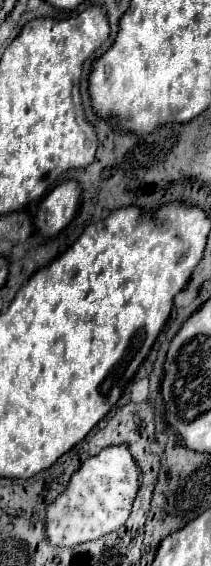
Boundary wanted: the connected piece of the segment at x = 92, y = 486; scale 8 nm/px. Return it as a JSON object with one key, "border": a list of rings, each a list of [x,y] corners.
{"border":[[[114,445],[102,449],[98,455],[88,457],[82,467],[72,475],[68,489],[56,497],[48,507],[46,533],[52,545],[72,547],[84,541],[98,539],[122,527],[130,515],[136,491],[140,487],[140,469],[132,459],[128,447]]]}

